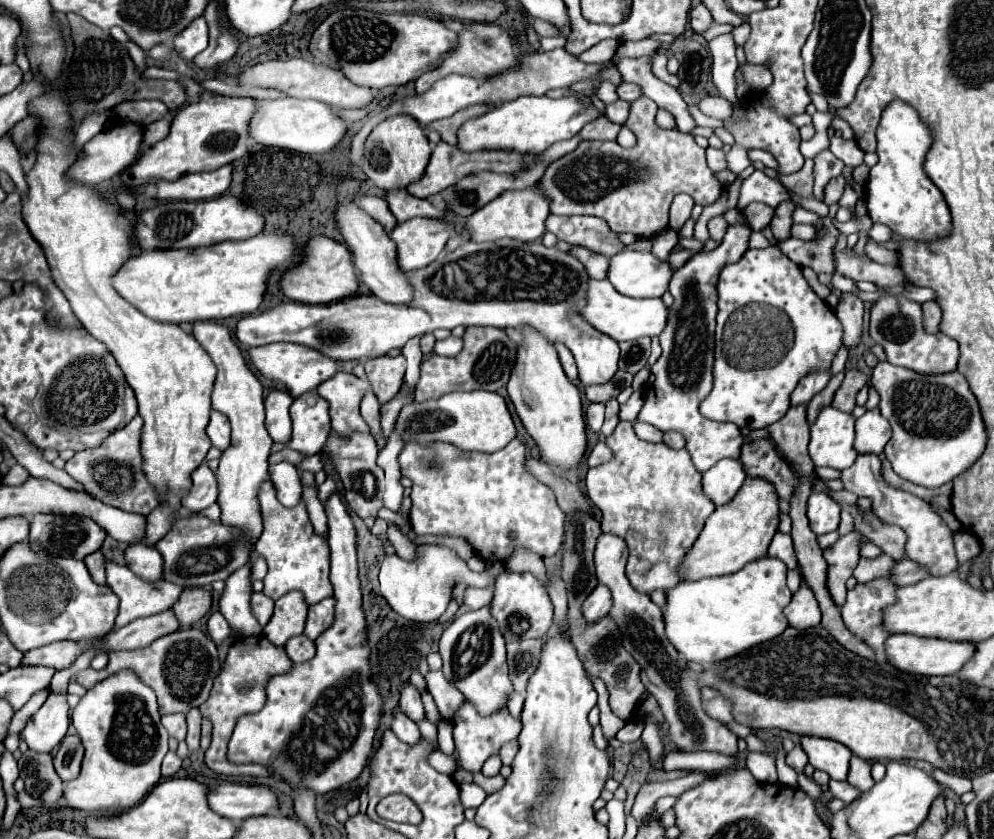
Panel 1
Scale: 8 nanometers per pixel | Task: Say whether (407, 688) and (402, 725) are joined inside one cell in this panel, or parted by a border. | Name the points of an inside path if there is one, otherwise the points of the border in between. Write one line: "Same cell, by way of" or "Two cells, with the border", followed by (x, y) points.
Two cells, with the border (398, 707), (406, 715), (408, 715), (408, 717), (410, 717), (412, 721), (416, 722)

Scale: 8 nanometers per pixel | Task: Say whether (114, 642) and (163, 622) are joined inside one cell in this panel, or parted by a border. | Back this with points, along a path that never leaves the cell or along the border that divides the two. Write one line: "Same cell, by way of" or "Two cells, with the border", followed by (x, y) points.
Same cell, by way of (123, 643), (151, 625)

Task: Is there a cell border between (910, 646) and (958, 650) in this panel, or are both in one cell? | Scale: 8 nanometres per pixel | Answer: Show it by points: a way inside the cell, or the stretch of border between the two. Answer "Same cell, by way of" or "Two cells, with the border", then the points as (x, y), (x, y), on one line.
Same cell, by way of (934, 648)

